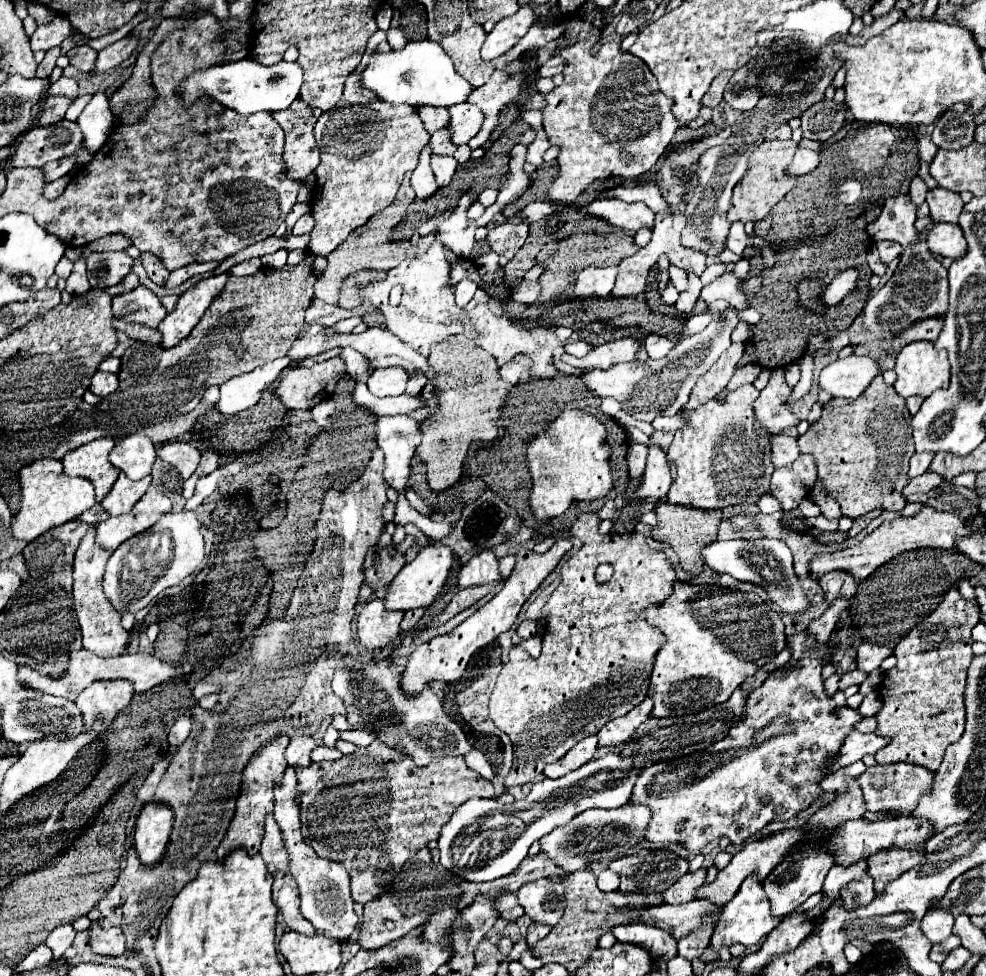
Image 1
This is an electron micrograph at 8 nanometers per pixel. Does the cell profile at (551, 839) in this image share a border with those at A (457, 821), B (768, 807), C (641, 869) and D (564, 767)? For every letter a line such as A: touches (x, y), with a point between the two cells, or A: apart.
A: touches (580, 813)
B: touches (649, 818)
C: touches (619, 857)
D: apart

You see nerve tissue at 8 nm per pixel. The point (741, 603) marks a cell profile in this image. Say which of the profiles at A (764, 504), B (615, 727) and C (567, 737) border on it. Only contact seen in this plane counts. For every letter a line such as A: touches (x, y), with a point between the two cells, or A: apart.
A: apart
B: touches (652, 705)
C: touches (654, 628)

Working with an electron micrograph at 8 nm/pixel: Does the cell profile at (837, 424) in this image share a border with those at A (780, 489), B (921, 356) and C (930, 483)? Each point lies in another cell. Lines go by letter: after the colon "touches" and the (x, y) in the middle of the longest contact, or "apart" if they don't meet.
A: touches (815, 462)
B: touches (897, 392)
C: touches (902, 489)

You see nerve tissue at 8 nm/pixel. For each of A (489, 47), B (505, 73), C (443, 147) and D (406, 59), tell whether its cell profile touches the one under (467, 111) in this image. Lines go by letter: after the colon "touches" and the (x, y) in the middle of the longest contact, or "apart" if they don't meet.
A: apart
B: touches (482, 118)
C: touches (450, 137)
D: touches (456, 103)

